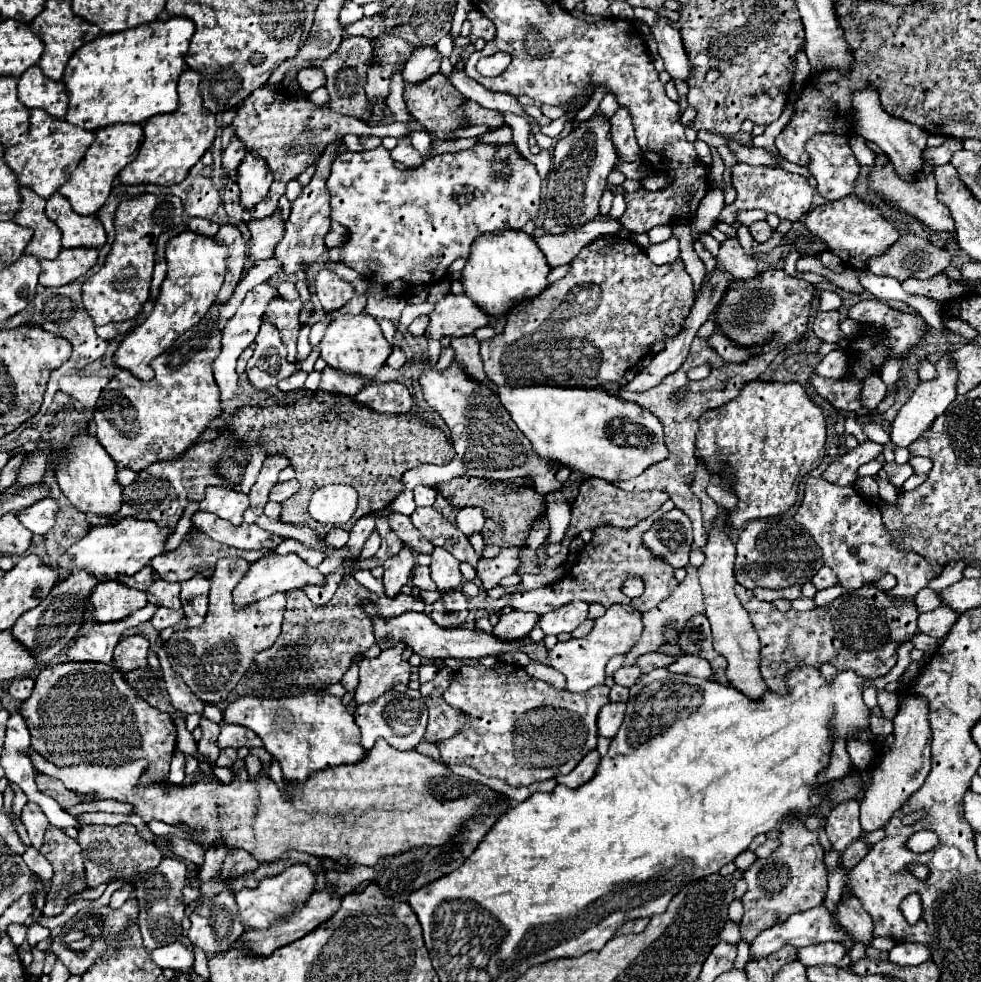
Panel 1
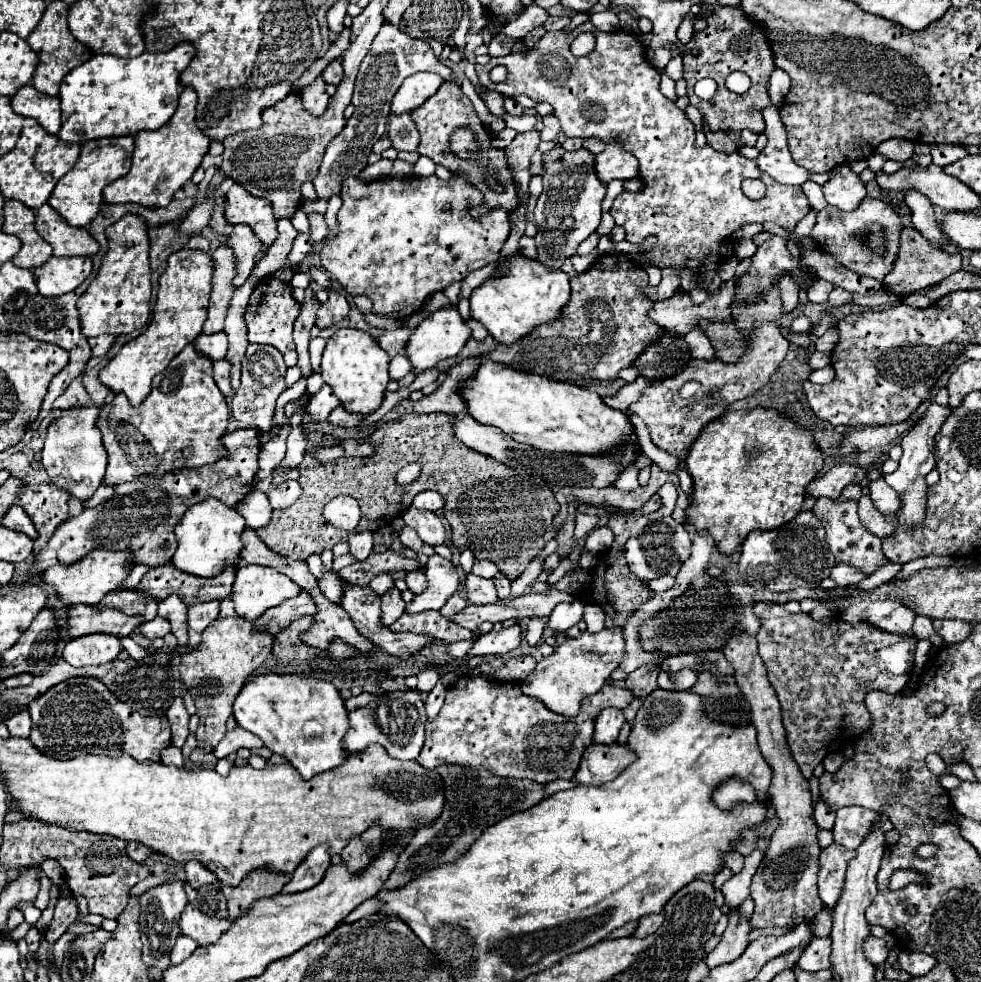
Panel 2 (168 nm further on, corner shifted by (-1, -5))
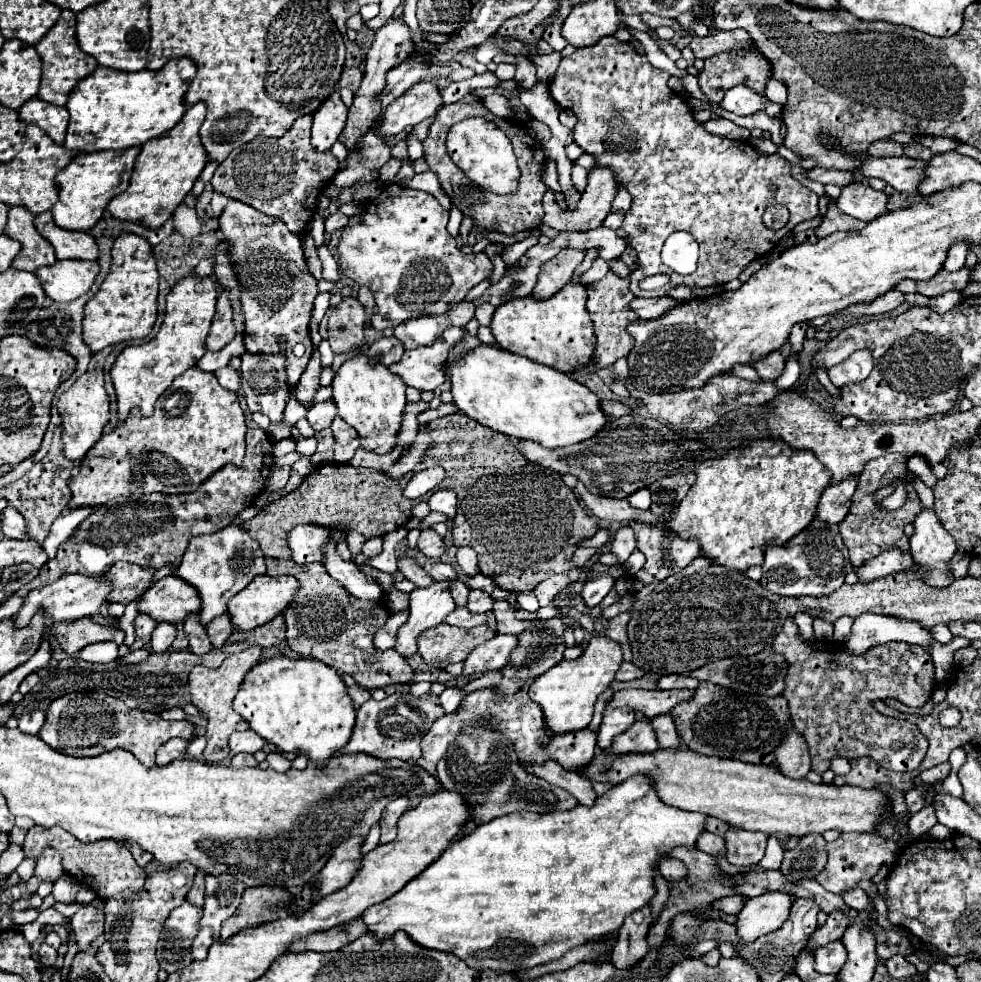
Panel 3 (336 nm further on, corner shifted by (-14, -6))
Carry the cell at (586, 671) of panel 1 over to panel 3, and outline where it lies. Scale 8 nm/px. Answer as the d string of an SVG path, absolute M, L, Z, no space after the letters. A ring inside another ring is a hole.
M594 632L580 658L562 660L556 666L552 666L546 674L540 674L530 684L528 694L536 704L542 706L548 730L554 734L564 734L586 728L592 720L592 712L598 696L610 686L622 662L624 656L620 644L616 640L610 640L602 632Z

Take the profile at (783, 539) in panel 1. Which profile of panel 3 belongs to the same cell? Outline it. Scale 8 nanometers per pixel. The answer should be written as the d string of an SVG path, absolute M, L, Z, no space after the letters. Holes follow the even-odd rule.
M814 518L800 534L788 540L784 546L768 546L764 550L762 580L760 584L780 596L828 596L844 584L844 576L852 572L854 566L848 558L848 548L844 546L838 526L830 522L820 522Z

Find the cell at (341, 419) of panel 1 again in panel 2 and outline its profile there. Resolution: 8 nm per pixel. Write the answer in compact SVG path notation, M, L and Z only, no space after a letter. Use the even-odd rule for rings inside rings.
M407 413L363 435L377 451L373 457L337 459L321 465L307 453L299 463L301 477L297 481L303 489L301 497L295 505L273 511L269 525L255 529L255 533L271 551L289 559L305 559L311 553L321 553L339 541L347 541L347 531L339 531L323 517L323 507L331 499L339 495L355 497L361 507L357 529L375 533L389 527L395 517L401 517L419 491L431 489L445 497L443 517L451 525L451 543L459 551L471 549L475 559L493 561L509 581L515 581L543 551L545 543L557 537L559 529L553 525L553 519L559 513L559 503L541 477L515 471L463 445L453 433L453 423L453 415ZM409 463L423 465L421 477L405 487L395 485L397 471Z

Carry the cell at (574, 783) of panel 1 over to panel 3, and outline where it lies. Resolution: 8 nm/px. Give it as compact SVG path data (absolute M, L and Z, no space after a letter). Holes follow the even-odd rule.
M648 718L638 720L624 734L616 736L612 746L604 750L604 754L652 754L658 750L658 742Z

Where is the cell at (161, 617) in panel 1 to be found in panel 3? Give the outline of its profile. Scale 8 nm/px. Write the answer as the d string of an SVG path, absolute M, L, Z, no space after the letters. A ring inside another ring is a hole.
M160 622L156 626L156 630L152 632L152 640L150 640L150 646L154 652L164 652L172 646L174 638L176 638L176 624L170 624L170 622Z

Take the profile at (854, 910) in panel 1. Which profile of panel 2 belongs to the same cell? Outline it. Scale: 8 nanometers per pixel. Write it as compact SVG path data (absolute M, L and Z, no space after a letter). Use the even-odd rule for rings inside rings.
M869 937L865 941L865 953L867 953L867 959L873 963L873 965L883 965L887 961L887 955L889 955L889 949L885 945L883 939L877 939L877 937Z

